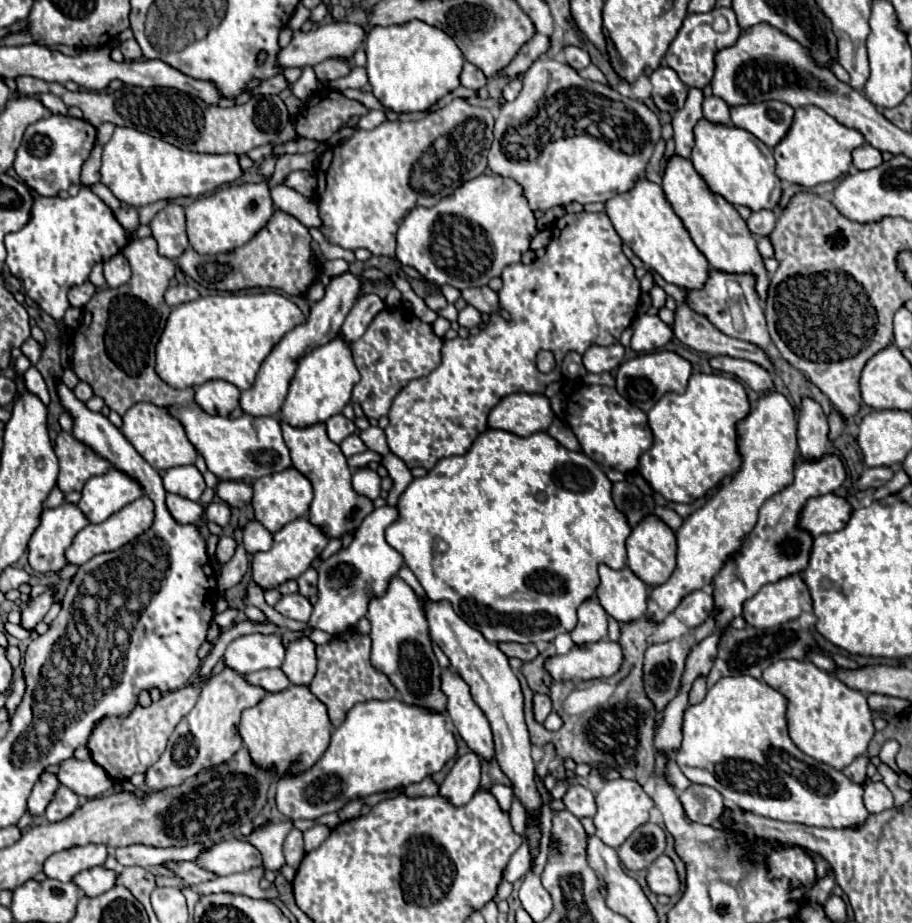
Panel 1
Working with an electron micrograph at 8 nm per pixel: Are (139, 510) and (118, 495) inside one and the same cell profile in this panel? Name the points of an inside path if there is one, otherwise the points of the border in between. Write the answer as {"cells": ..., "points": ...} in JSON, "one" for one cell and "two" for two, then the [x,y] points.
{"cells":"two","points":[[90,523],[98,524],[104,522],[109,516],[119,512],[127,504],[131,504],[131,502],[144,495]]}

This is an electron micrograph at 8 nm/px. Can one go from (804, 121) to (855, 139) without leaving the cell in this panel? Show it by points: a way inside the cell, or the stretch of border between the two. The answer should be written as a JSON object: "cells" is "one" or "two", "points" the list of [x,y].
{"cells":"one","points":[[809,122],[835,136]]}

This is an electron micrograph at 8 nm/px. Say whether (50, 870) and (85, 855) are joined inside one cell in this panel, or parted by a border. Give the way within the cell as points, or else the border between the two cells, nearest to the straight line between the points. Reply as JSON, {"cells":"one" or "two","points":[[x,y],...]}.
{"cells":"one","points":[[66,863]]}

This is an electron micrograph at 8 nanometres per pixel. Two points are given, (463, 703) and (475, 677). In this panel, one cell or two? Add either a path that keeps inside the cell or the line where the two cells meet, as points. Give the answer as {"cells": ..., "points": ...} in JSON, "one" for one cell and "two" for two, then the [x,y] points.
{"cells":"two","points":[[450,667],[468,684],[473,700],[483,710],[483,714],[491,725],[496,761]]}

